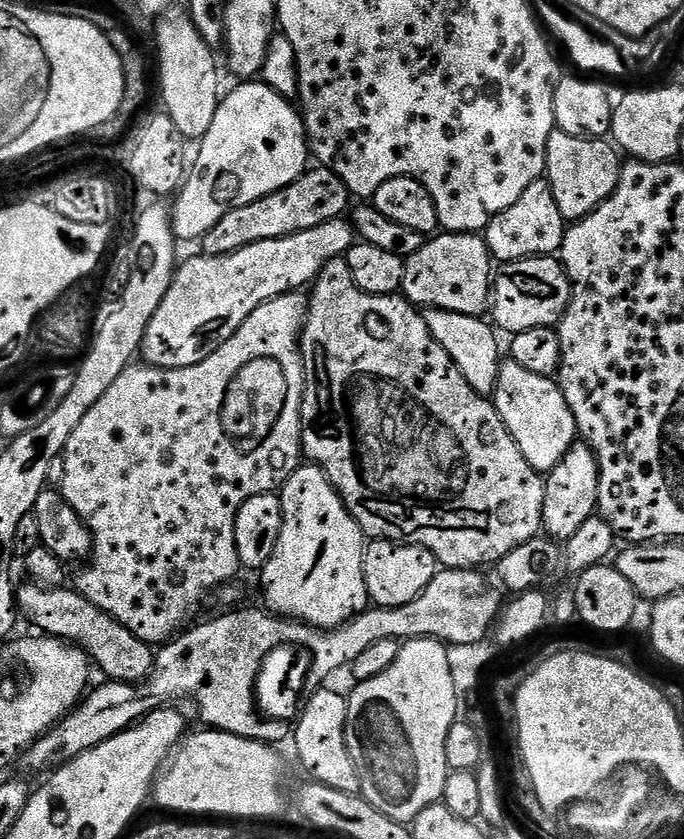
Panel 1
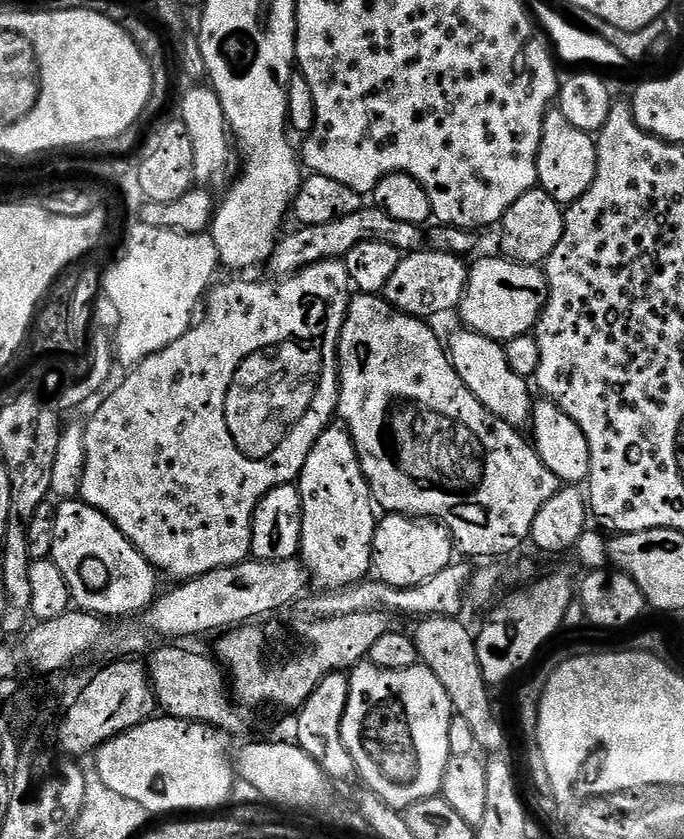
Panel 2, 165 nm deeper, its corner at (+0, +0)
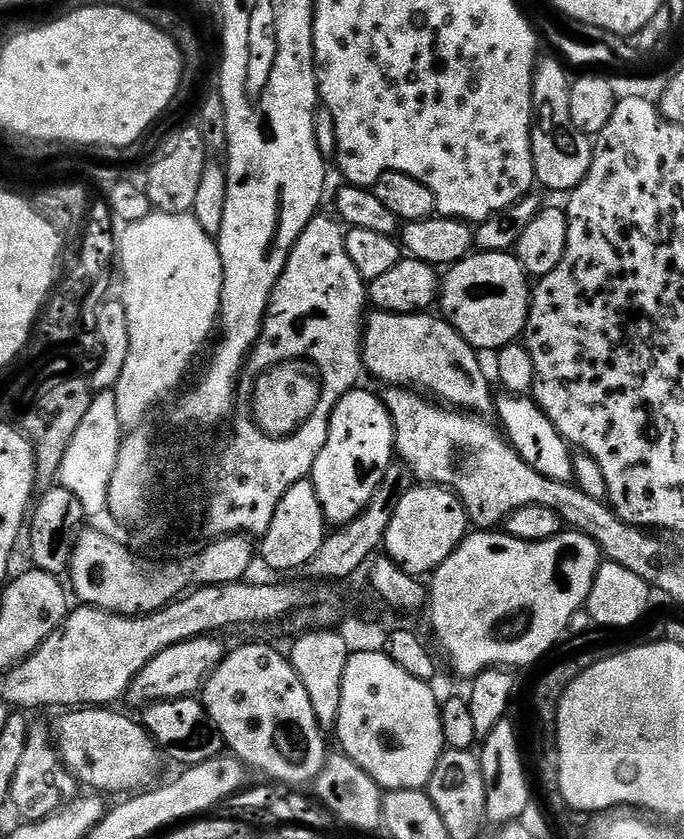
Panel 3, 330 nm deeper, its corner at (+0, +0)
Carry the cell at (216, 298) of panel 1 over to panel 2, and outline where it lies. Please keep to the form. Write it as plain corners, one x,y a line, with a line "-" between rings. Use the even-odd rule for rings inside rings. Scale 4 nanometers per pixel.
362,206
354,214
340,216
334,222
318,226
300,226
295,230
297,232
292,232
289,236
281,235
276,241
270,261
273,277
291,276
293,272
300,272
310,264
341,259
362,242
386,242
386,246
394,246
401,254
419,252
426,244
426,232
421,225
390,218
386,210
375,206

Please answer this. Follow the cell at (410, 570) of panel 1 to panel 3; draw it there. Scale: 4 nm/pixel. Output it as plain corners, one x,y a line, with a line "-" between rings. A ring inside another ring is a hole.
421,483
420,488
409,487
403,493
394,510
390,530
382,545
387,559
394,561
402,570
417,578
427,577
435,572
455,548
462,543
470,531
468,511
450,488
438,484

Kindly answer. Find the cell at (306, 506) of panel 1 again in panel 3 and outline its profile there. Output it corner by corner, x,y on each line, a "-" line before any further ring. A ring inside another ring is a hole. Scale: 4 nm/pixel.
357,386
347,392
337,402
332,411
326,434
326,446
318,454
312,467
311,481
318,490
318,502
322,502
324,518
332,526
343,526
363,514
374,498
374,490
383,482
384,476
394,464
396,451
396,428
392,425
392,415
379,395
367,392
364,386

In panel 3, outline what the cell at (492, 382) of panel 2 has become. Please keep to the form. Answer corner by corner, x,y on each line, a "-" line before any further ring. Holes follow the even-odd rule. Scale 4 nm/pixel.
497,395
494,400
494,414
500,418
498,424
508,443
531,468
538,470
538,474
559,484
569,483
573,479
573,449
568,441
562,438
562,434
558,434
554,422
550,422
550,418
546,418
546,414
535,399
529,398
527,395

